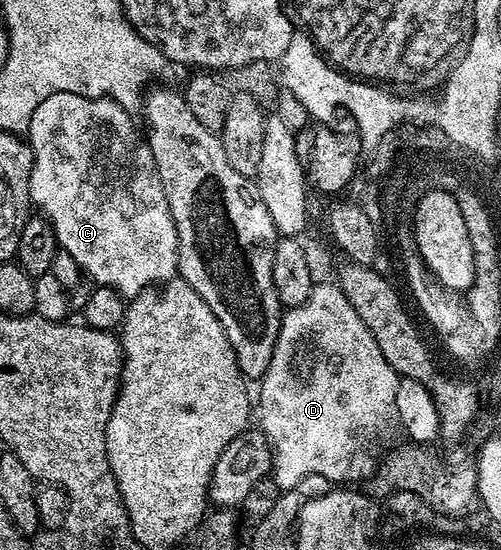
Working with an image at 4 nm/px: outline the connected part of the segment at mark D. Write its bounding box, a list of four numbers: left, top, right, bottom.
[259,285,402,491]

